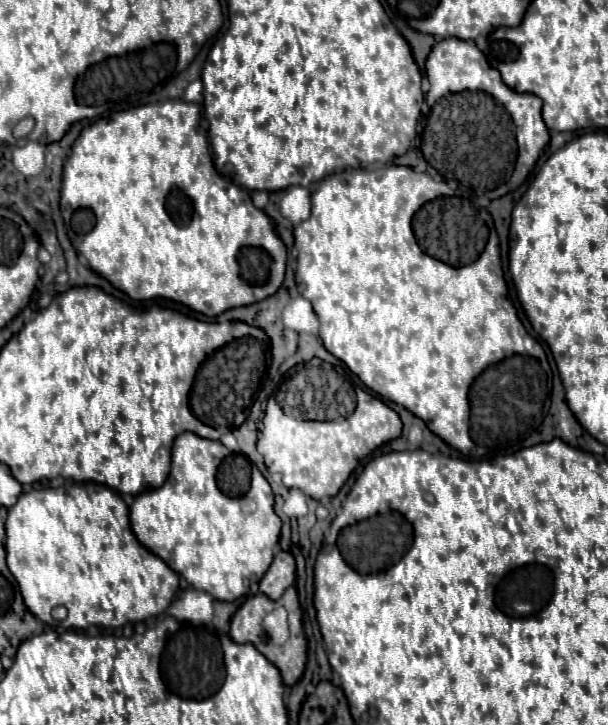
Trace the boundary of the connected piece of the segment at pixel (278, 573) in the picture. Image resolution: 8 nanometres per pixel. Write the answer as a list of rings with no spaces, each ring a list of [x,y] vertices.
[[[277,551],[271,567],[259,581],[259,591],[271,599],[279,599],[287,587],[295,583],[295,559],[289,551]]]

